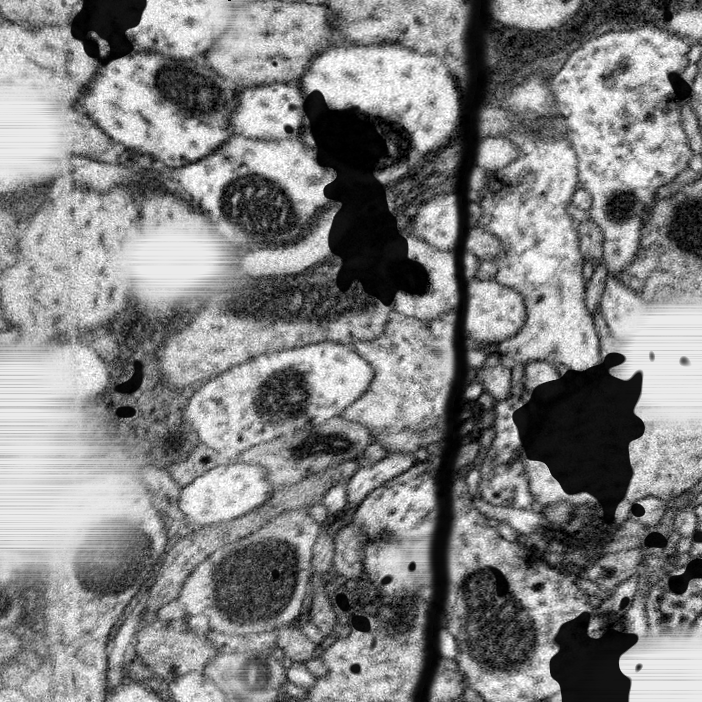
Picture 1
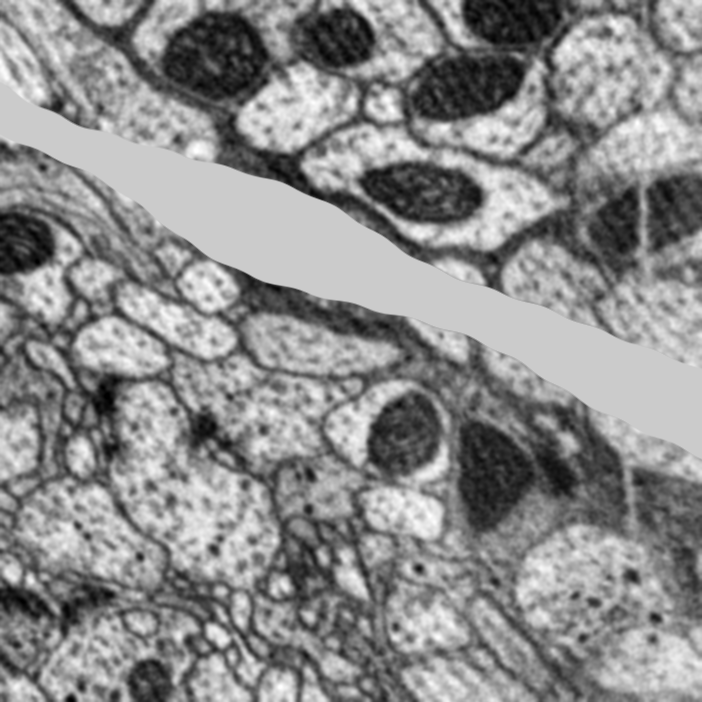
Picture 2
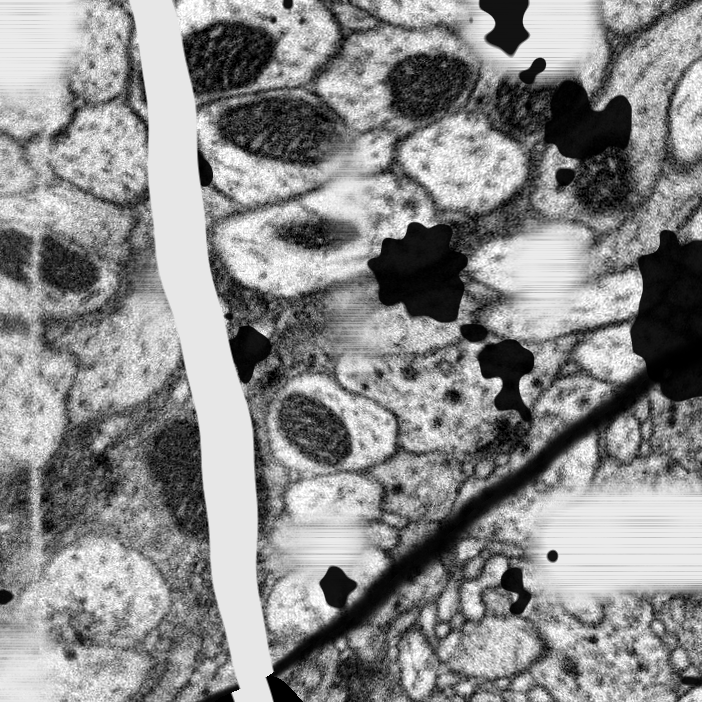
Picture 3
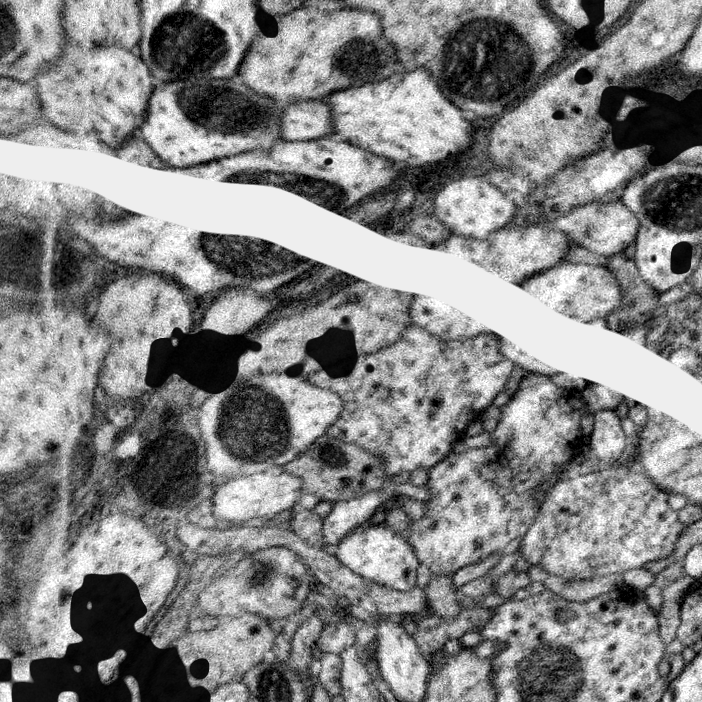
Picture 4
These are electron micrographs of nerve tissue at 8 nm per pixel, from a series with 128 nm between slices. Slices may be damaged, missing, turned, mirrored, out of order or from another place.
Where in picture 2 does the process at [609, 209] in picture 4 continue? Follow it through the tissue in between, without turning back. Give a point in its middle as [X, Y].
[90, 279]

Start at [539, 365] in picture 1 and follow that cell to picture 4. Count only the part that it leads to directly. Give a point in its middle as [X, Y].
[484, 501]

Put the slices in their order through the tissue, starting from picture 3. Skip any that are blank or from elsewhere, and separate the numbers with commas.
3, 2, 4, 1

